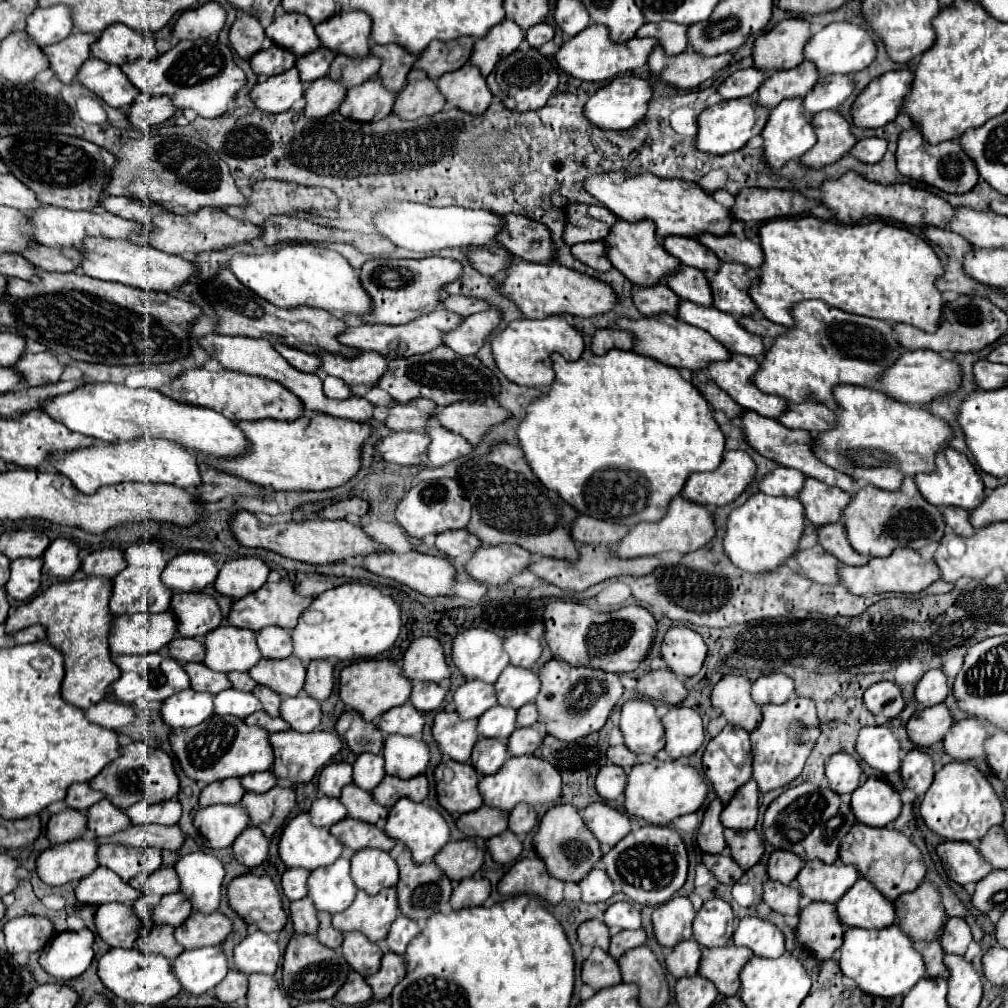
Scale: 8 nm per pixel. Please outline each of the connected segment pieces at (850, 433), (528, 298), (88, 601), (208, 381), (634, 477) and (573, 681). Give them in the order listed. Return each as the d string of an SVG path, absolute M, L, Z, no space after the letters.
M837 385L835 401L841 405L837 413L837 425L835 429L823 435L815 435L813 453L829 467L885 491L897 491L897 487L901 487L905 477L915 477L919 473L933 471L935 455L945 447L949 447L949 441L953 439L953 429L941 417L929 413L925 407L917 407L909 403L905 405L901 401L895 401L877 389L857 387L857 385Z
M515 259L515 263L505 271L499 289L519 305L527 319L543 319L551 315L595 317L613 311L619 305L619 297L609 283L559 263L529 263Z
M85 577L79 581L61 581L51 585L47 591L35 595L31 601L19 605L13 615L5 621L5 633L13 635L31 625L43 625L47 631L47 641L61 651L65 659L65 677L61 681L61 695L67 703L73 703L81 711L99 703L107 687L119 677L117 665L111 661L107 647L109 627L113 615L109 613L111 589L105 587L101 577Z
M205 367L203 369L189 369L181 377L177 377L171 385L161 387L159 391L171 399L181 401L181 403L209 407L233 421L257 421L257 419L295 421L305 415L303 403L283 385L279 385L271 379L243 375L237 371L207 371Z
M611 349L607 355L603 357L593 357L593 359L577 359L577 361L565 361L559 353L553 355L553 369L555 369L555 383L551 385L549 393L545 393L543 397L535 399L529 409L527 409L527 417L525 421L519 425L519 441L521 441L521 449L525 453L527 463L531 465L533 473L539 477L539 481L543 481L543 485L551 491L557 491L561 495L561 499L565 499L569 505L573 505L579 513L585 513L589 517L601 519L601 521L613 521L613 523L621 523L627 527L633 527L641 521L649 521L655 523L657 519L665 517L665 507L669 507L671 499L681 495L683 485L687 481L687 477L691 473L699 473L699 471L715 471L721 465L723 453L725 453L725 435L721 433L717 421L713 419L711 407L705 401L705 397L687 381L679 375L677 369L663 365L651 357L633 353L633 351L621 351L621 349Z
M563 659L547 661L537 675L541 675L541 691L535 699L539 711L537 723L545 723L547 733L561 741L575 741L599 731L605 725L609 711L623 695L623 685L615 673L589 667L573 667Z

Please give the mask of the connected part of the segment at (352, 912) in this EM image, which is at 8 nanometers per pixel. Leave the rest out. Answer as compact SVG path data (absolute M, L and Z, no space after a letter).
M385 889L373 897L365 891L357 891L351 907L333 915L331 925L341 933L359 931L371 943L377 943L387 937L387 931L397 915L399 909L395 889Z

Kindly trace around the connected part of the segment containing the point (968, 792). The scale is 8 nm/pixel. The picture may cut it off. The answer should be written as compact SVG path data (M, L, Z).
M951 761L935 773L929 791L921 801L919 813L925 825L939 837L967 843L977 843L989 827L1003 823L1003 807L989 781L981 771L977 771L977 767L961 761Z

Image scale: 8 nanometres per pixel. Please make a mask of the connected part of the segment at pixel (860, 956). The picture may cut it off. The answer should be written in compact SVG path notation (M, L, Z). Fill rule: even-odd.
M899 925L885 929L857 929L847 927L843 935L839 955L839 967L843 977L855 981L855 987L873 997L895 997L905 995L919 979L925 977L923 957L913 949L911 939L901 933Z

